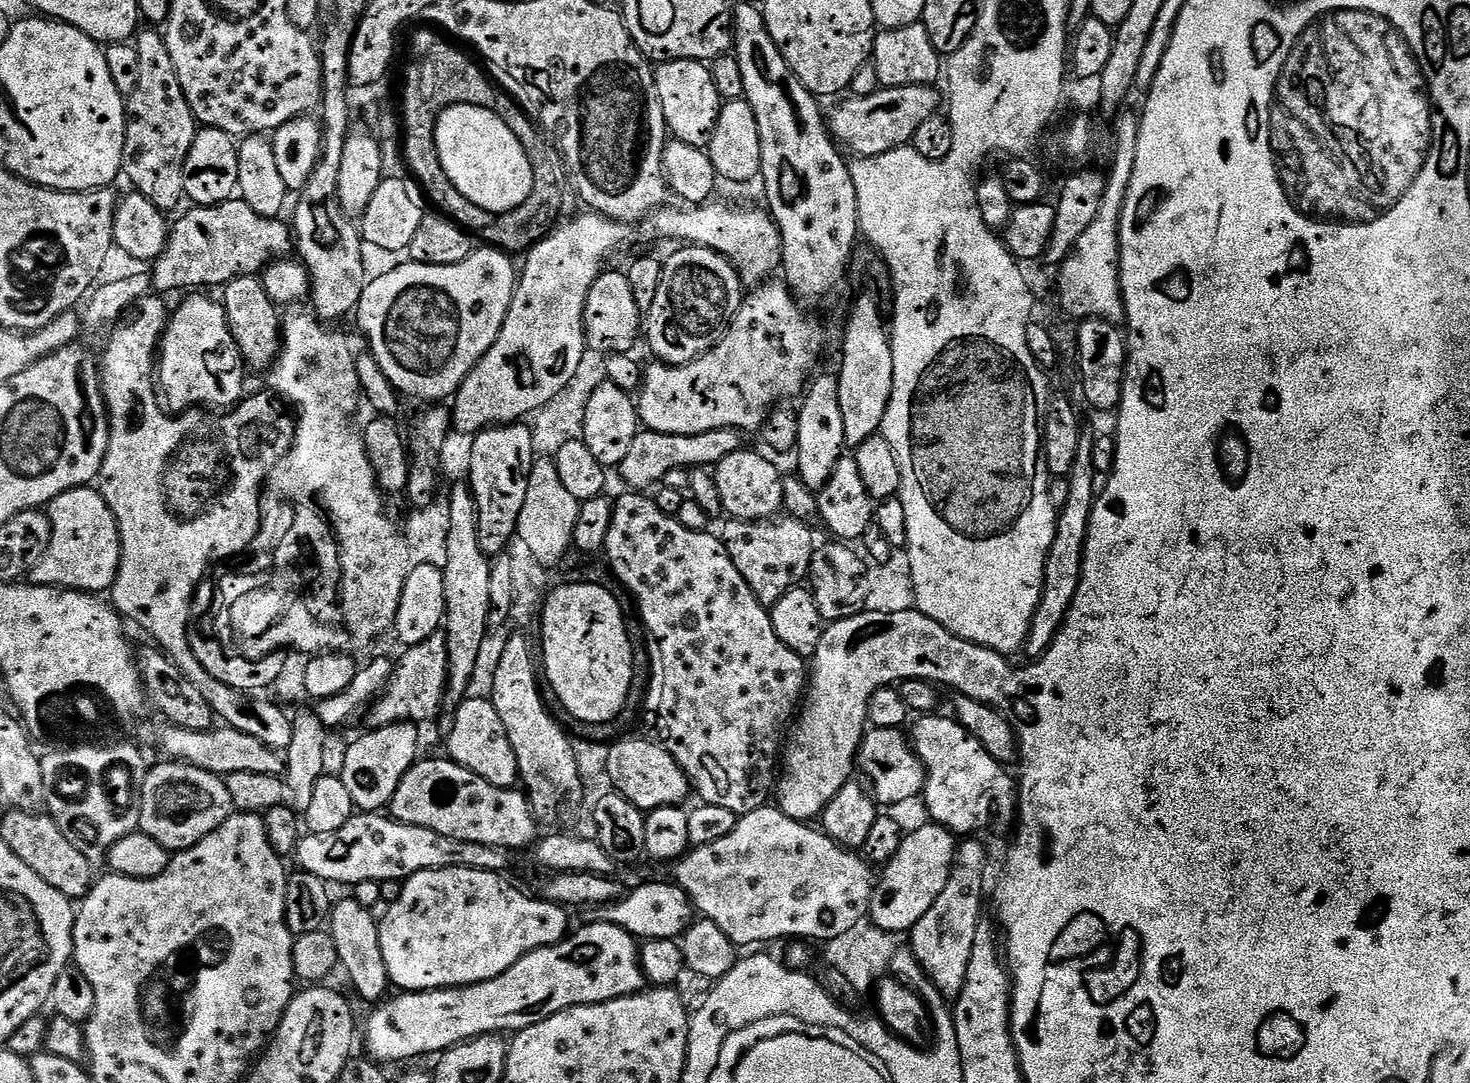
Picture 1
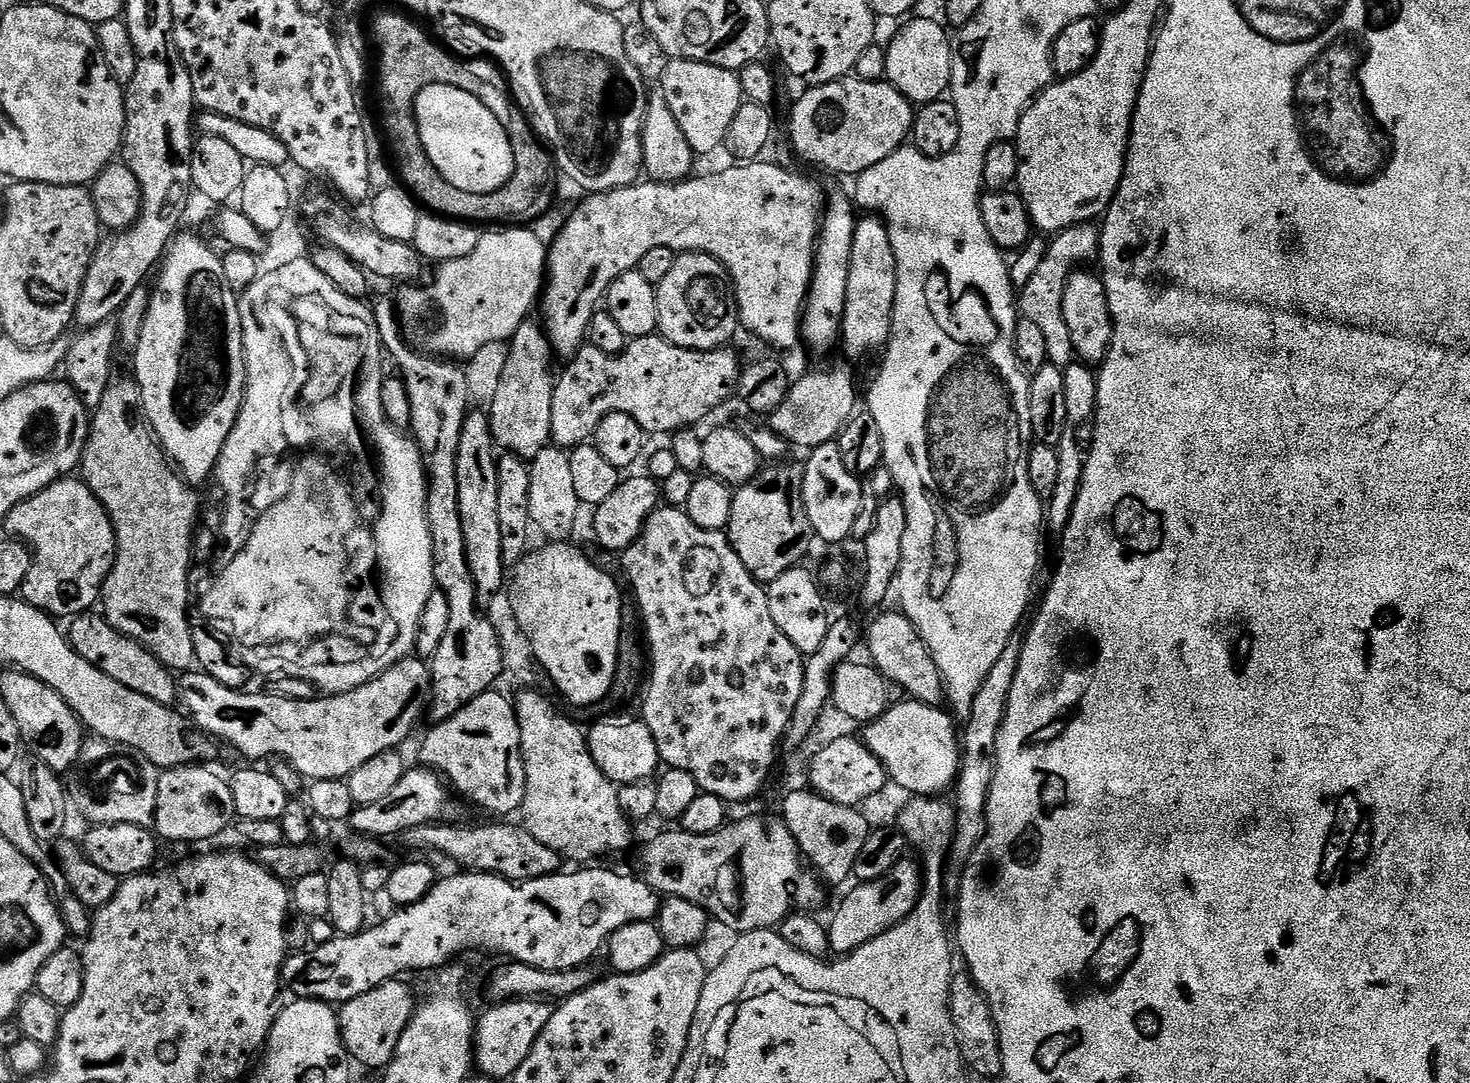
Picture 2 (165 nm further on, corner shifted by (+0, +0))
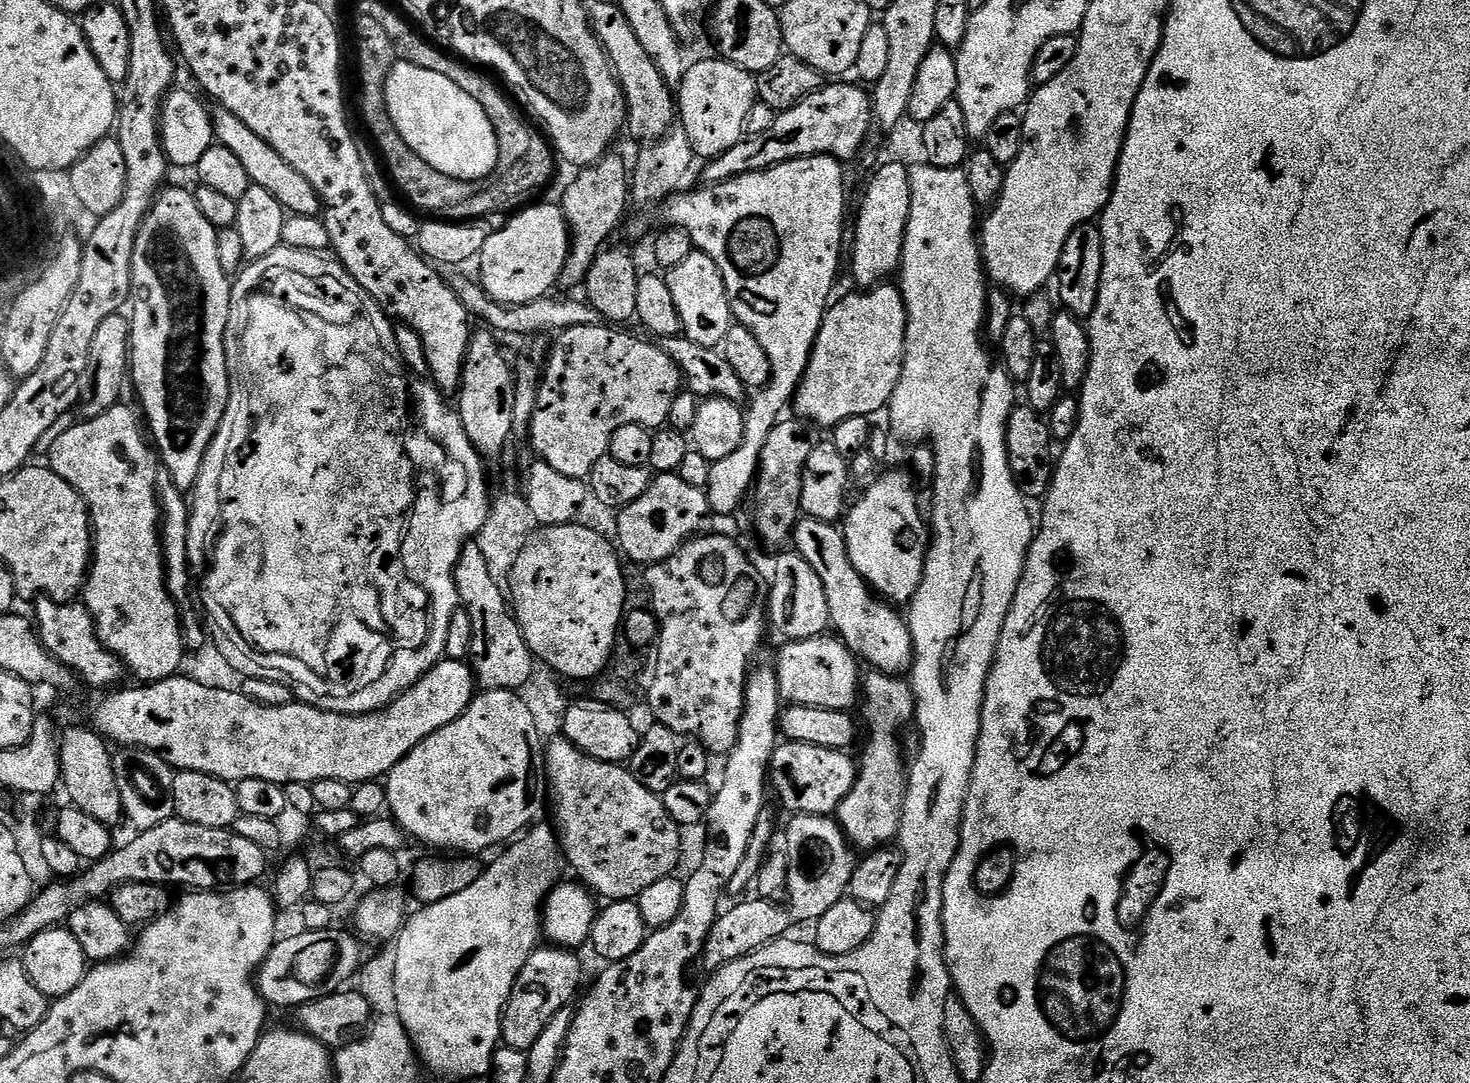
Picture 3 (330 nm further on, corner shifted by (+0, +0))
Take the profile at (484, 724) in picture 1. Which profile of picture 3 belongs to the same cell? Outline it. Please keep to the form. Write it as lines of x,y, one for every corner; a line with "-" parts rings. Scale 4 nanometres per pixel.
502,688
481,691
472,697
472,705
454,722
450,722
450,726
442,726
442,730
438,730
422,742
418,742
418,746
414,746
414,750
410,750
410,754
406,754
406,758
402,758
402,762
398,762
388,771
386,777
387,811
390,813
391,819
399,824
405,837
412,839
413,836
414,839
421,840
422,843
429,844
432,848
453,848
452,852
456,854
484,854
487,848
492,848
495,844
507,845
513,838
519,837
537,819
536,799
542,796
542,764
538,759
541,748
542,737
535,728
533,715
527,710
520,695
515,691

